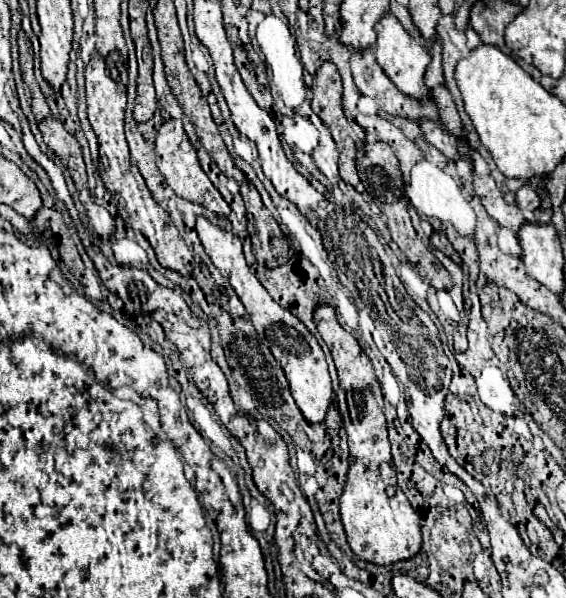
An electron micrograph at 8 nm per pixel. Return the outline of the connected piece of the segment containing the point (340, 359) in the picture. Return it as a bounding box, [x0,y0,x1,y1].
[314,304,422,566]

